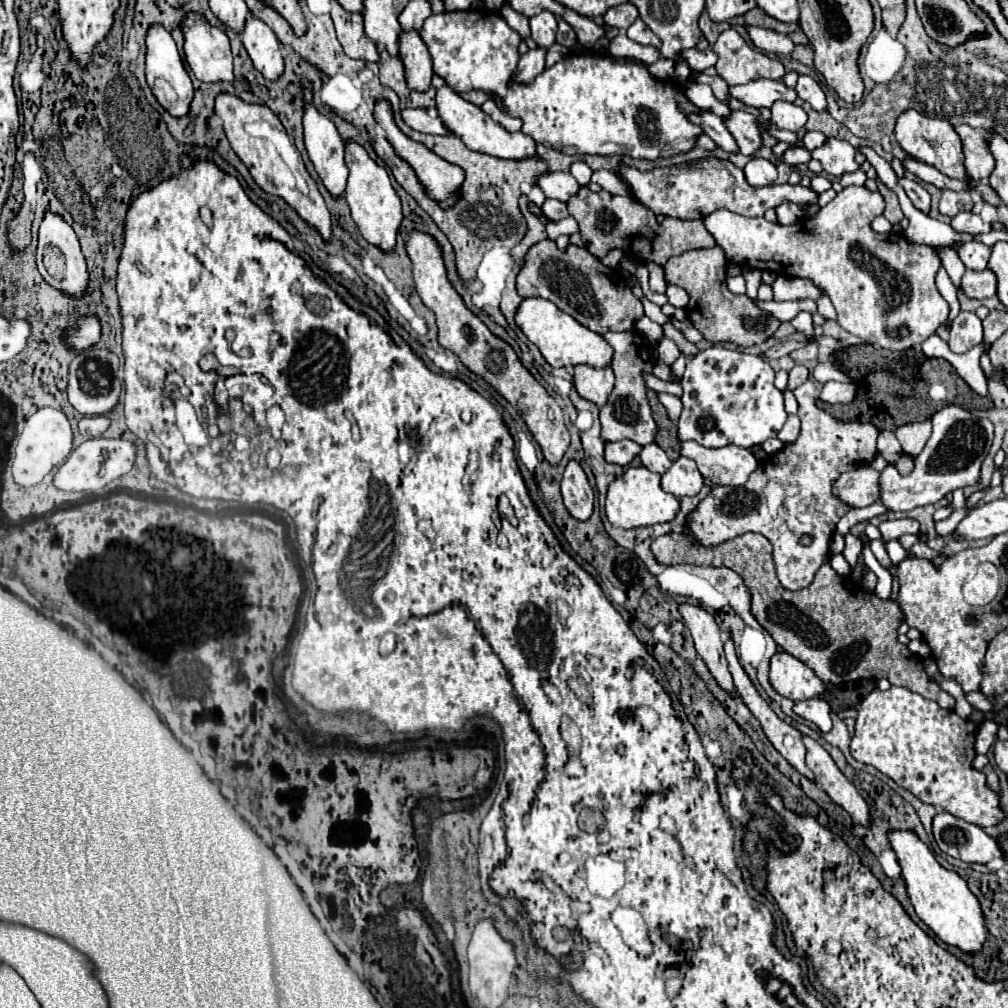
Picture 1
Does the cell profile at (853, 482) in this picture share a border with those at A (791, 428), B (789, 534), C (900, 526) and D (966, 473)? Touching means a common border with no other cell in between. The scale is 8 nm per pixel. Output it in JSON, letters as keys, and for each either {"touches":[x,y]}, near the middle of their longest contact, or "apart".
{"A":"apart","B":{"touches":[840,475]},"C":"apart","D":{"touches":[878,486]}}

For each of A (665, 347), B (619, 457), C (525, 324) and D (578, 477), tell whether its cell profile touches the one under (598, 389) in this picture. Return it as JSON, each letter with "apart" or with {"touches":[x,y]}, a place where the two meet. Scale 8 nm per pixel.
{"A":"apart","B":"apart","C":{"touches":[589,365]},"D":"apart"}

